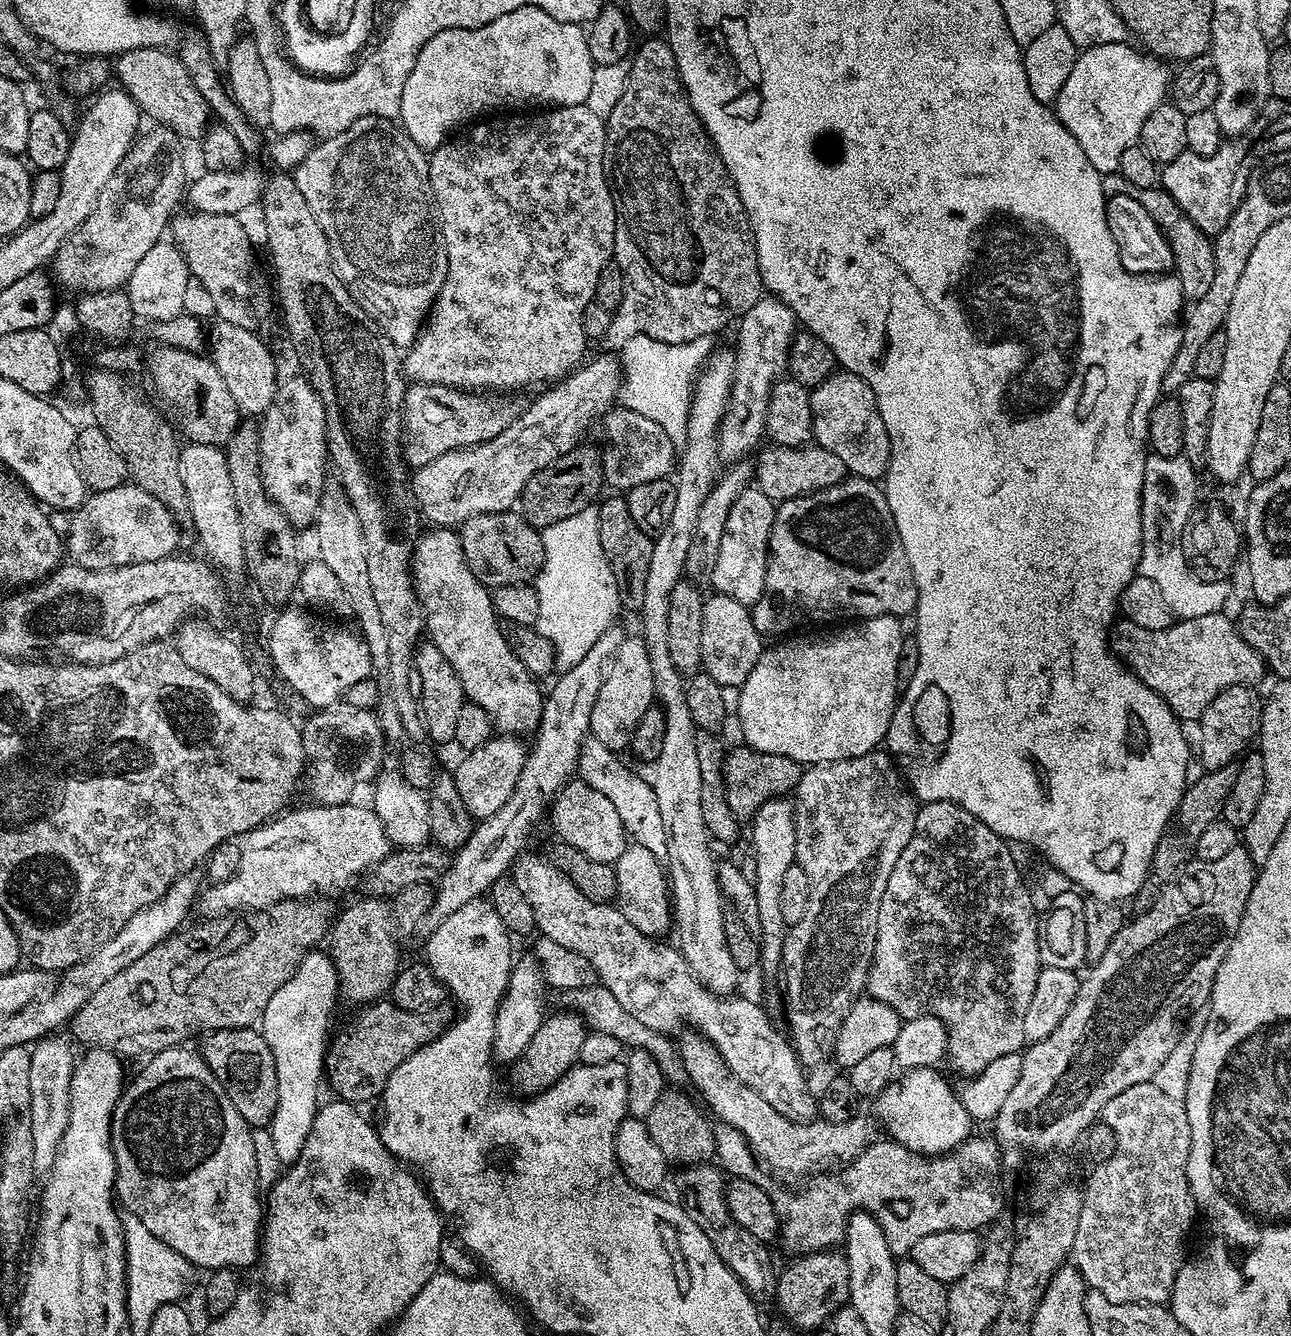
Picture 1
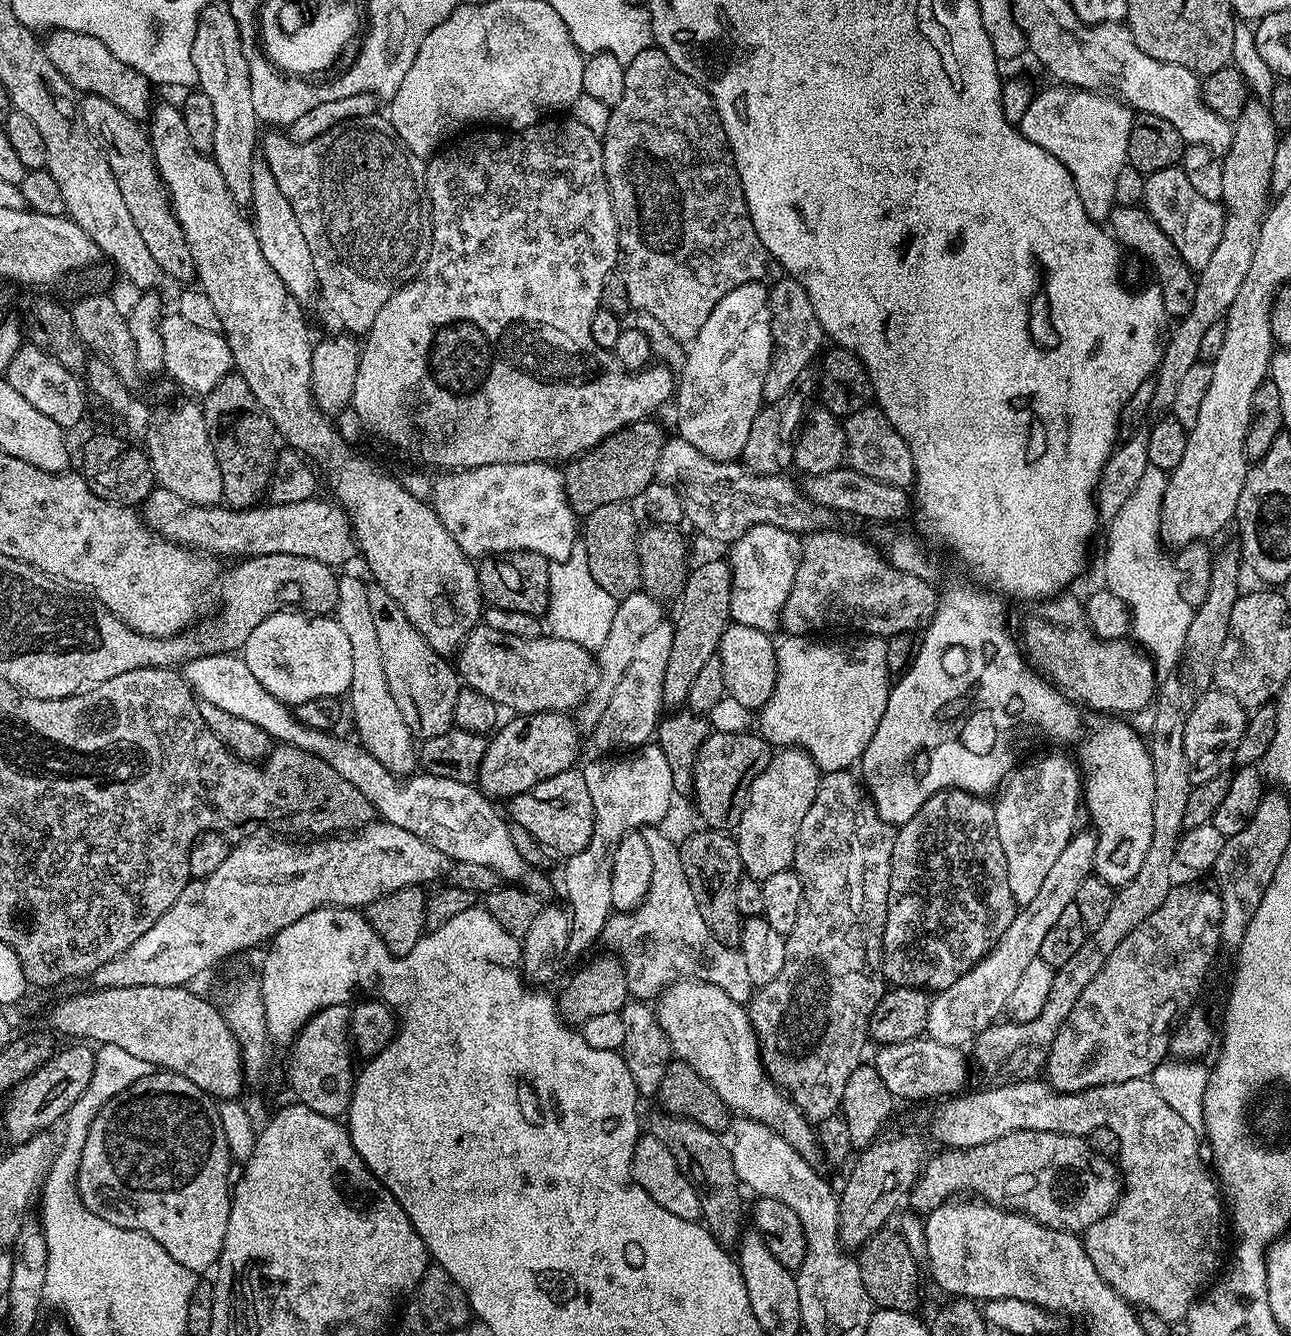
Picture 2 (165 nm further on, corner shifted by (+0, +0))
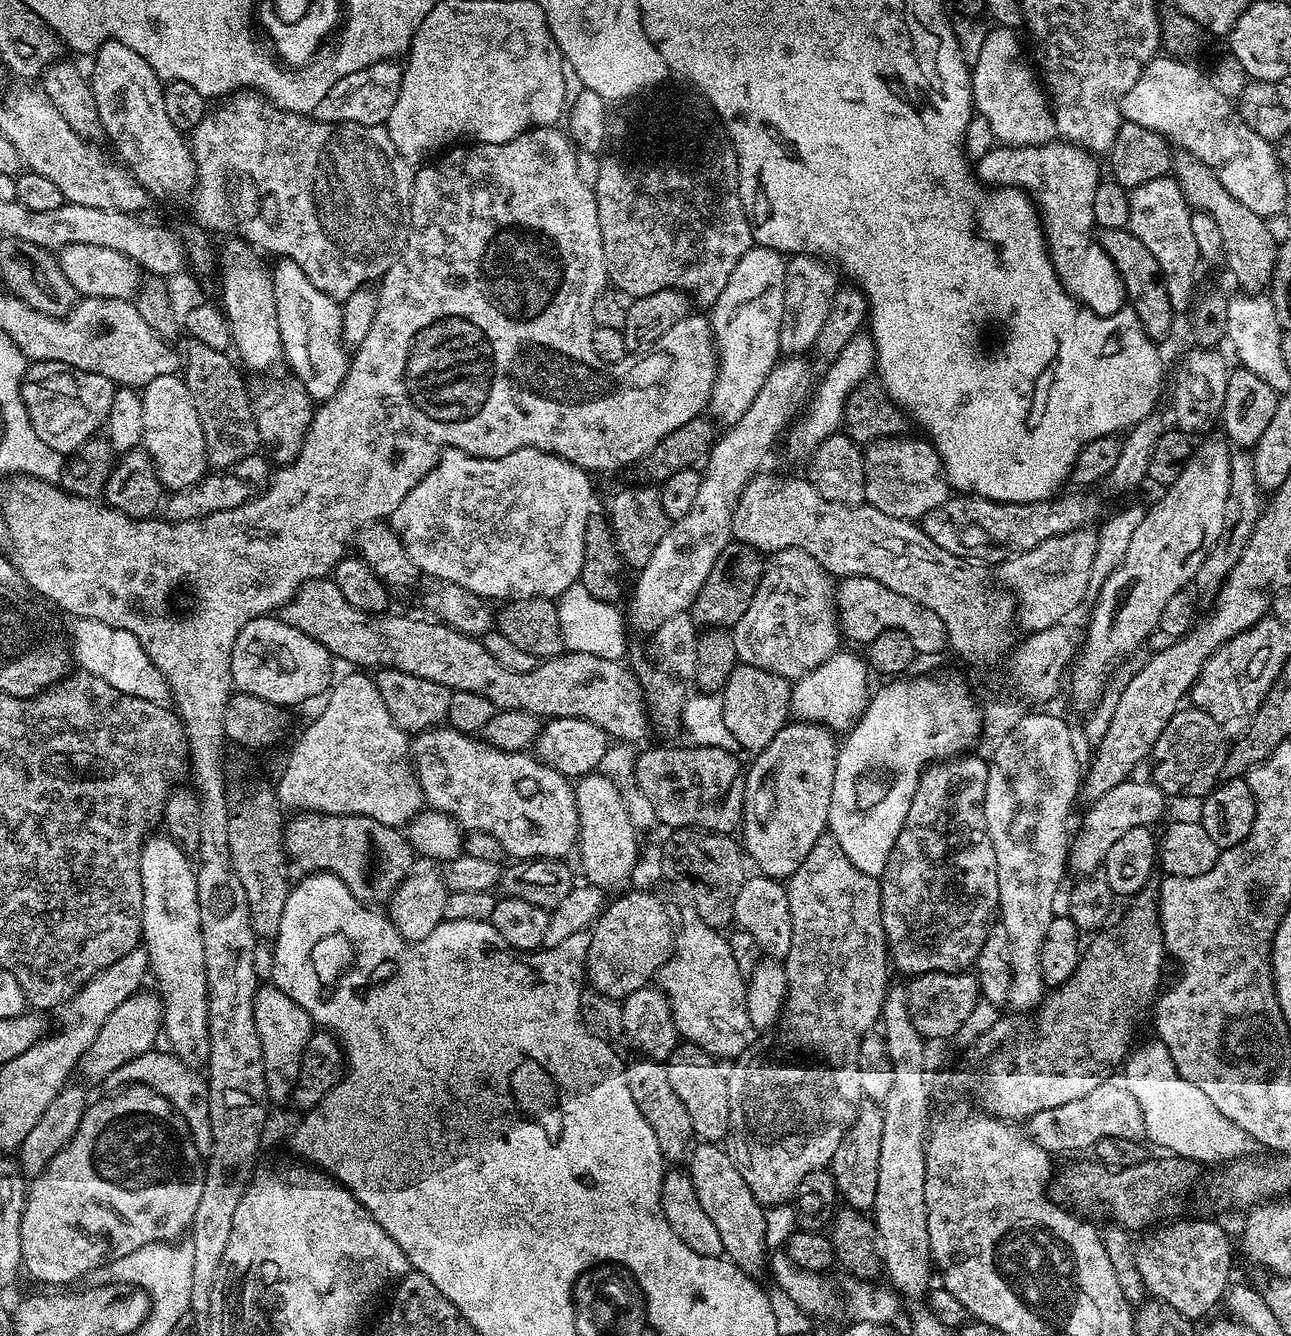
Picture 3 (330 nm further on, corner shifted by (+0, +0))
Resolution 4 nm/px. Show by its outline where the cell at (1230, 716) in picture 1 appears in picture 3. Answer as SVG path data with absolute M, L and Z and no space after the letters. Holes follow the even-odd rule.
M1195 706L1181 707L1180 711L1174 714L1174 718L1166 722L1166 730L1158 734L1158 742L1152 747L1151 783L1158 785L1168 798L1172 796L1203 798L1220 780L1220 772L1228 757L1228 750L1226 737L1214 722L1214 718L1210 718L1210 714Z

